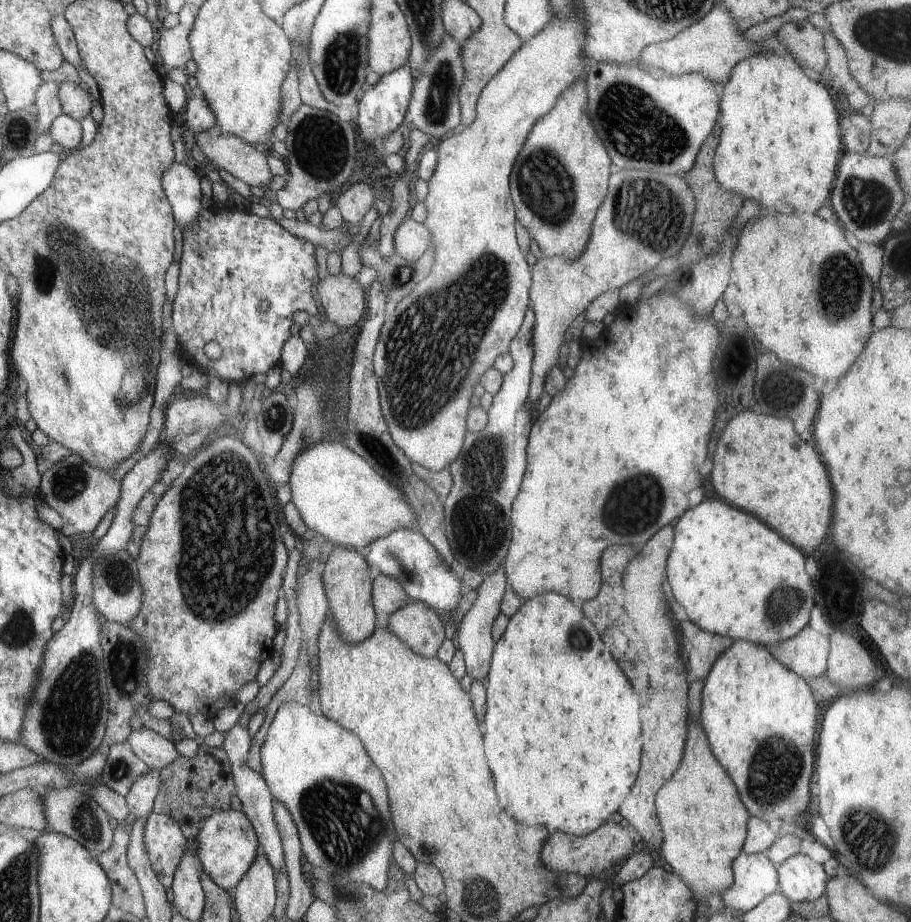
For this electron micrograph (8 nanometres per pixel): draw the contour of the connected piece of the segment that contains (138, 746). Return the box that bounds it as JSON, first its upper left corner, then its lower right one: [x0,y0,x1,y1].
[126,727,179,769]

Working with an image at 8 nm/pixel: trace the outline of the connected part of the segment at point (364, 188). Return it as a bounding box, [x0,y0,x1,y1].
[332,183,373,227]

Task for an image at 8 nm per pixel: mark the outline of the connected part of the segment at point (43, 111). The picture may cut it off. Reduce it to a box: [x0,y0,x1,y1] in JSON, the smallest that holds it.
[35,81,61,134]

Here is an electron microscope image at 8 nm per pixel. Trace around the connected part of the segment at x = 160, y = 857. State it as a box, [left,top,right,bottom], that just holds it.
[143,811,187,888]

